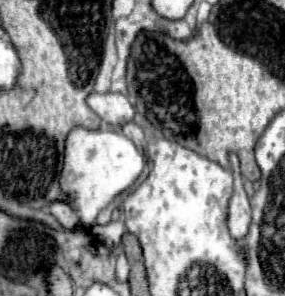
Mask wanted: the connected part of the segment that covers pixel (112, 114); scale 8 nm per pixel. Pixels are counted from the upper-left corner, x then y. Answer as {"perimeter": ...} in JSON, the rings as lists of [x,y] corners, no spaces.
{"perimeter":[[[90,93],[86,103],[104,123],[112,127],[122,127],[134,119],[132,103],[120,93]]]}

